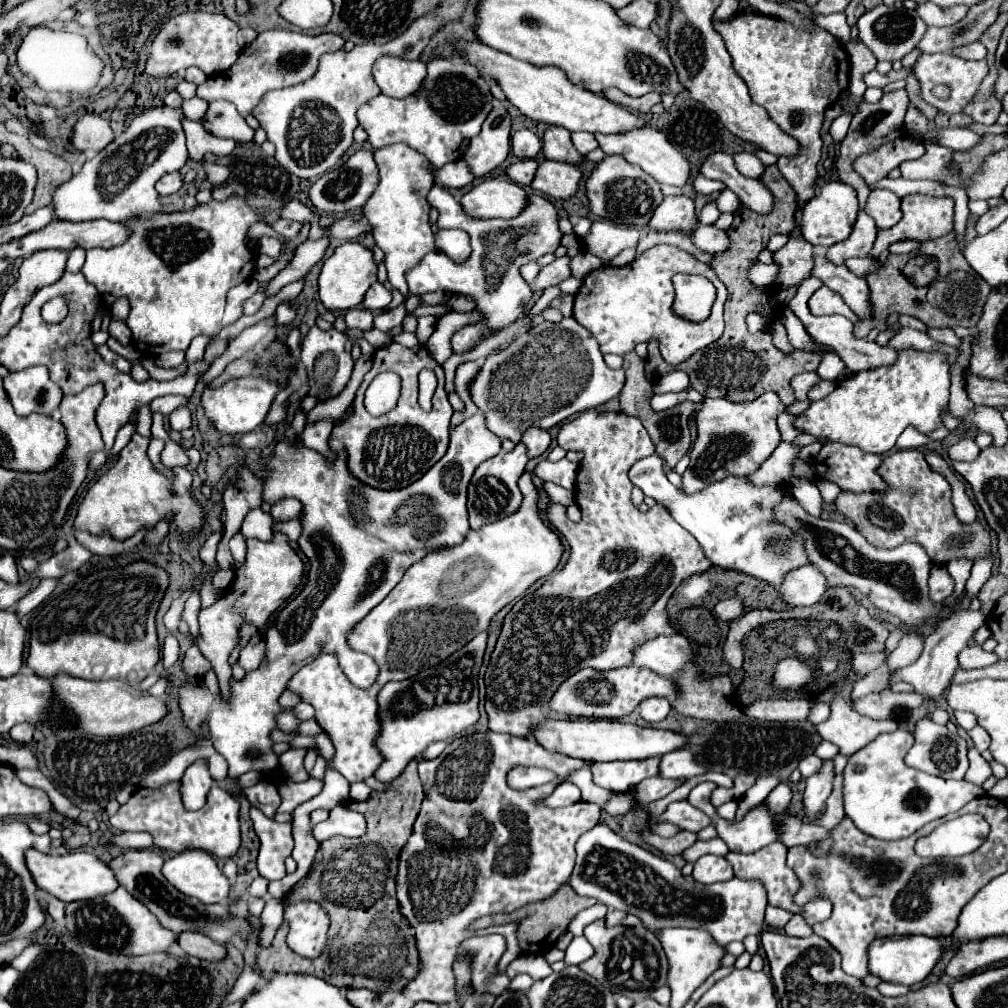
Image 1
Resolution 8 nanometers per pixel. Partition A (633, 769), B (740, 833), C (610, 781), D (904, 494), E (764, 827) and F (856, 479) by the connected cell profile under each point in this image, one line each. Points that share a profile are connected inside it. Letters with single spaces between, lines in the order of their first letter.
A C
B E
D
F

